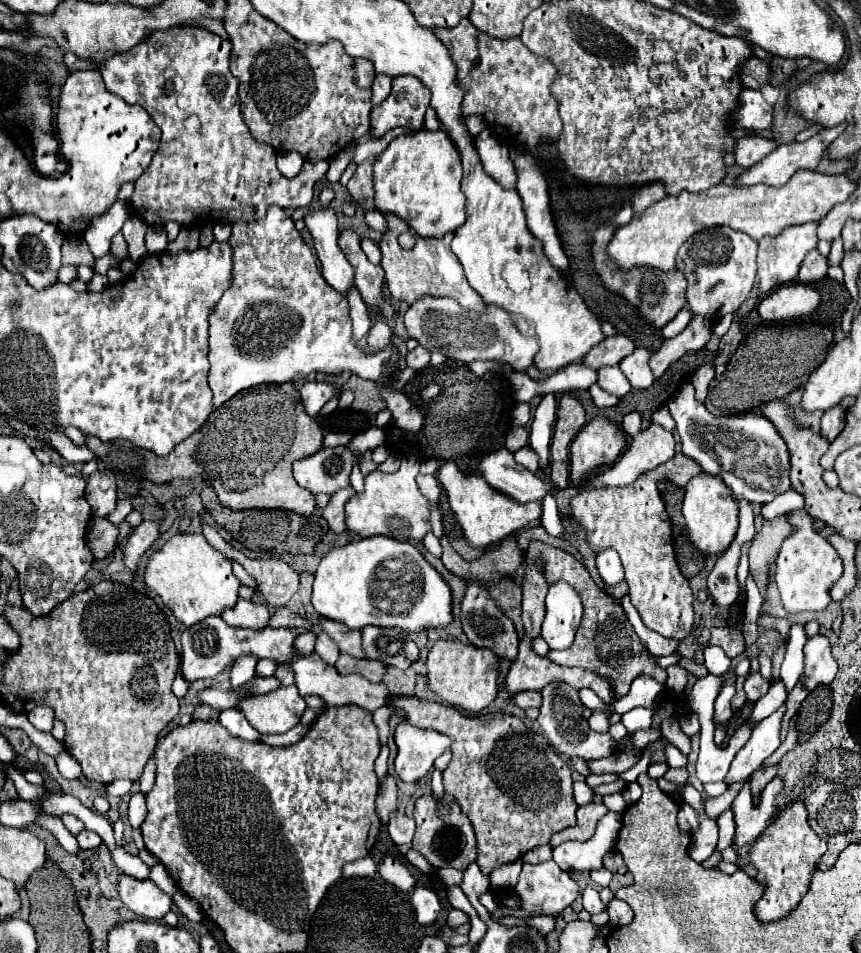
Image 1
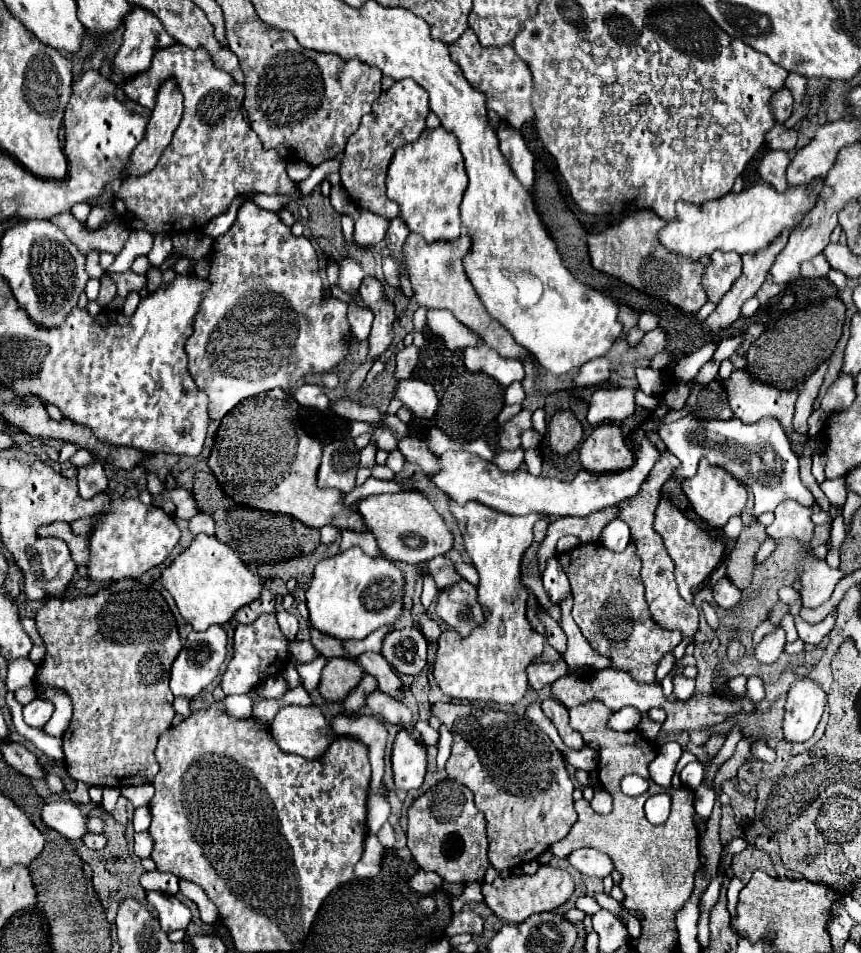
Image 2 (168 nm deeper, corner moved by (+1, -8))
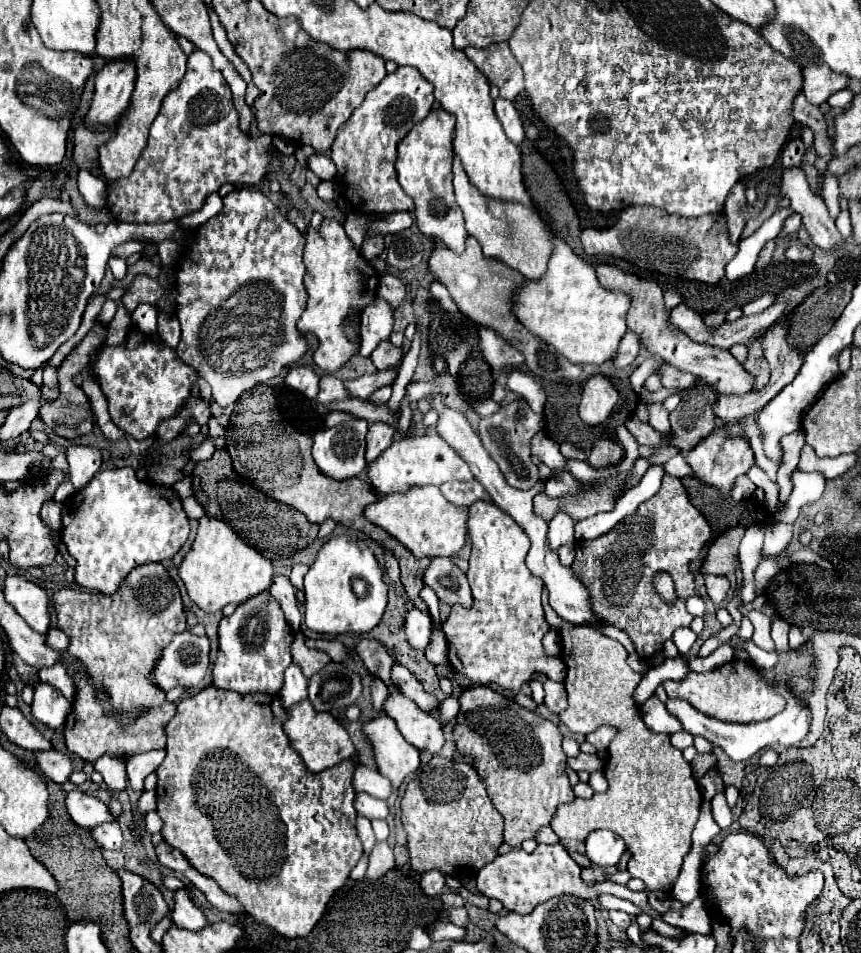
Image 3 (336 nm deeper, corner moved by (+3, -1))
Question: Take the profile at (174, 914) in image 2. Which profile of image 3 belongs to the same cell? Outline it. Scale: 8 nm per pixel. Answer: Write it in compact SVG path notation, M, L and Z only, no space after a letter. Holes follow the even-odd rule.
M176 890L174 892L174 908L170 912L172 922L178 928L186 928L186 930L200 930L206 926L206 916L202 914L202 910L198 910L188 892L186 890Z

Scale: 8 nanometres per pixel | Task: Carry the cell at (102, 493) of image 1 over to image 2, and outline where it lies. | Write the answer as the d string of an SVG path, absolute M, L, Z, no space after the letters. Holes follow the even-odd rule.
M98 459L88 463L86 467L78 467L78 489L80 497L90 499L98 493L102 493L108 487L108 479L104 475L104 467Z

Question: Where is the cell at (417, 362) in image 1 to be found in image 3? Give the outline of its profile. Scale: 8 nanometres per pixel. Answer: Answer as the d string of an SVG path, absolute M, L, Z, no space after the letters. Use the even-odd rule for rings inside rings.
M392 366L392 368L386 368L386 370L380 370L380 372L374 372L374 374L364 374L356 380L346 380L344 386L348 388L348 392L360 400L366 400L374 390L382 388L382 386L388 386L396 380L398 376L398 370L400 366Z

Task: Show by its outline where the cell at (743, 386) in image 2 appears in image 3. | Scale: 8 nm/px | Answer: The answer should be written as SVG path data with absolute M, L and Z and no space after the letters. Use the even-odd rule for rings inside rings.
M608 264L596 266L596 276L598 276L602 288L626 292L630 296L632 306L628 310L626 324L628 324L630 332L640 336L640 342L648 354L656 354L662 360L666 360L670 366L702 378L718 394L742 396L742 394L748 394L754 390L756 376L750 374L748 370L744 370L744 366L728 350L686 340L686 336L682 336L680 332L674 332L674 328L668 326L668 310L664 308L664 302L662 302L662 288L656 282L640 280L634 274L626 274L620 268L608 266Z

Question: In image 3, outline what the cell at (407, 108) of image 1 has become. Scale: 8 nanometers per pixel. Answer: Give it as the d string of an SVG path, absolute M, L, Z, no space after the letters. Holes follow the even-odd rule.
M402 66L388 74L370 94L360 108L354 110L350 120L342 124L332 144L330 158L336 164L336 184L352 208L390 214L390 212L412 212L414 202L400 188L396 180L396 146L412 130L414 124L428 116L434 104L432 84L422 78L416 68Z

